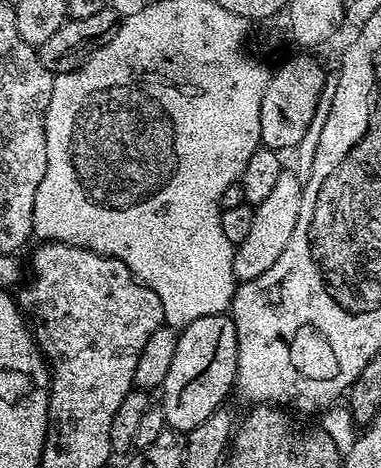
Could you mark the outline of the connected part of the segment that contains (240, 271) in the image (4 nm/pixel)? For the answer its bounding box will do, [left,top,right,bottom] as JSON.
[234,172,304,283]

